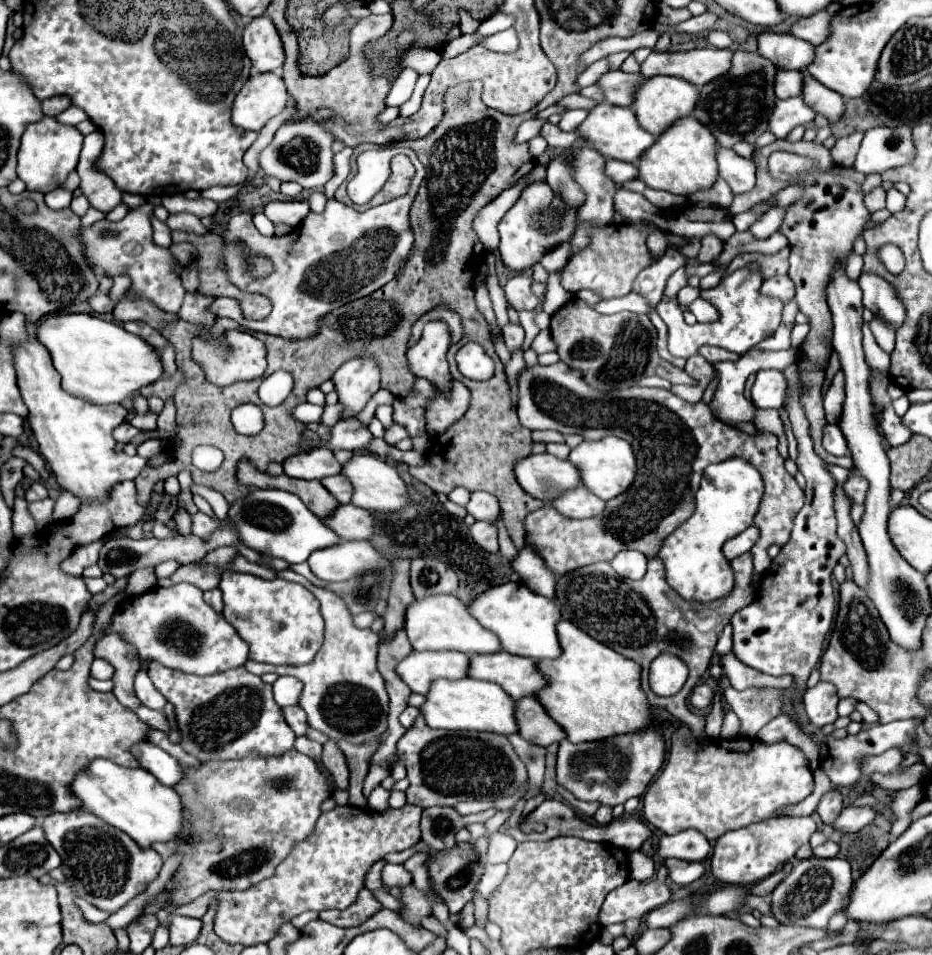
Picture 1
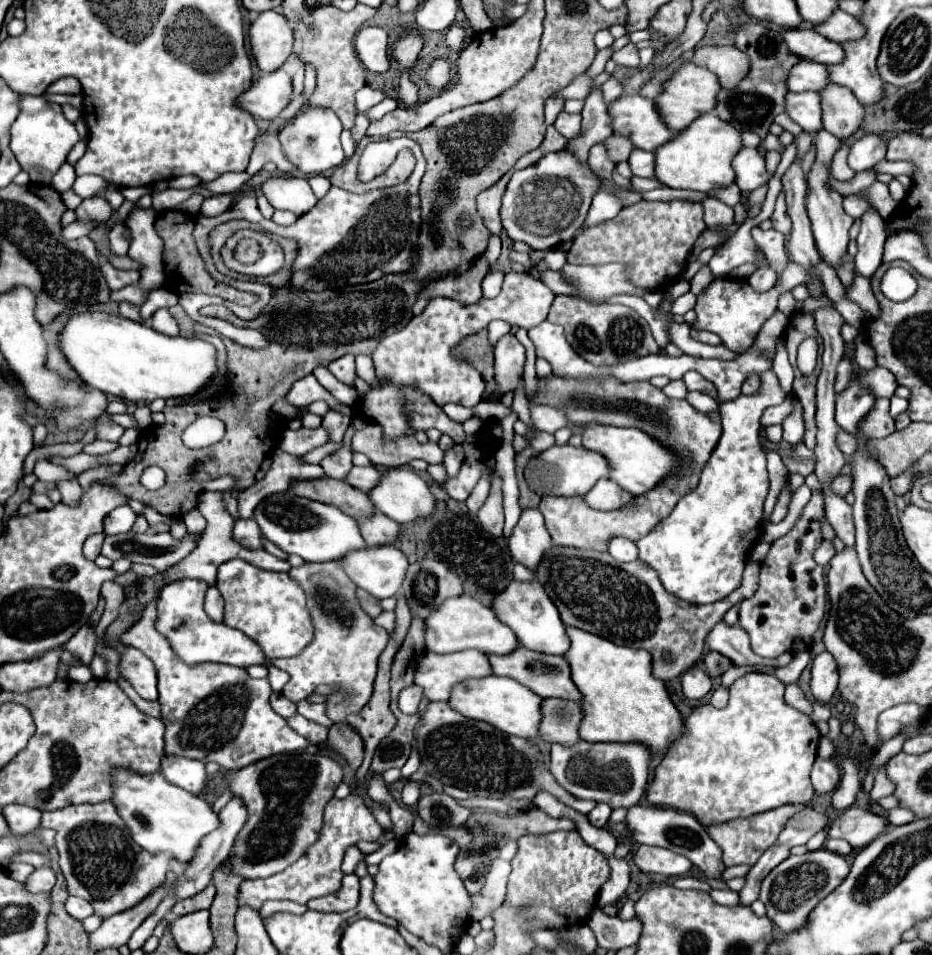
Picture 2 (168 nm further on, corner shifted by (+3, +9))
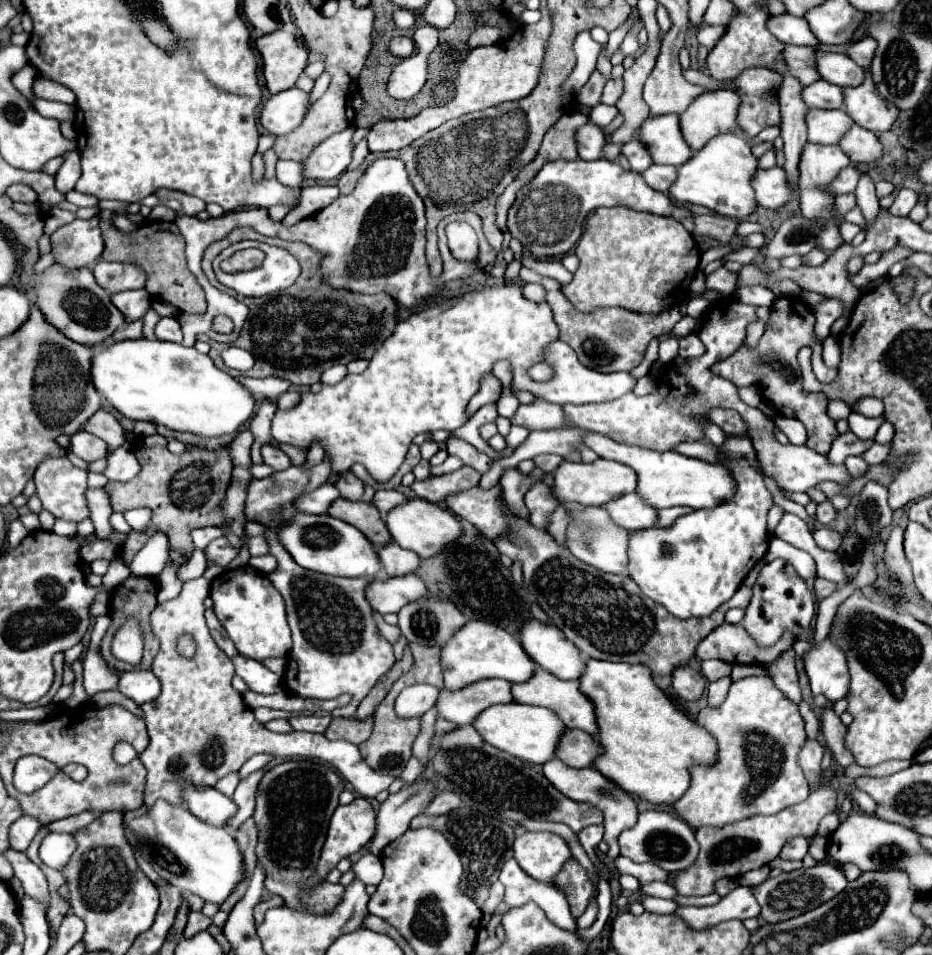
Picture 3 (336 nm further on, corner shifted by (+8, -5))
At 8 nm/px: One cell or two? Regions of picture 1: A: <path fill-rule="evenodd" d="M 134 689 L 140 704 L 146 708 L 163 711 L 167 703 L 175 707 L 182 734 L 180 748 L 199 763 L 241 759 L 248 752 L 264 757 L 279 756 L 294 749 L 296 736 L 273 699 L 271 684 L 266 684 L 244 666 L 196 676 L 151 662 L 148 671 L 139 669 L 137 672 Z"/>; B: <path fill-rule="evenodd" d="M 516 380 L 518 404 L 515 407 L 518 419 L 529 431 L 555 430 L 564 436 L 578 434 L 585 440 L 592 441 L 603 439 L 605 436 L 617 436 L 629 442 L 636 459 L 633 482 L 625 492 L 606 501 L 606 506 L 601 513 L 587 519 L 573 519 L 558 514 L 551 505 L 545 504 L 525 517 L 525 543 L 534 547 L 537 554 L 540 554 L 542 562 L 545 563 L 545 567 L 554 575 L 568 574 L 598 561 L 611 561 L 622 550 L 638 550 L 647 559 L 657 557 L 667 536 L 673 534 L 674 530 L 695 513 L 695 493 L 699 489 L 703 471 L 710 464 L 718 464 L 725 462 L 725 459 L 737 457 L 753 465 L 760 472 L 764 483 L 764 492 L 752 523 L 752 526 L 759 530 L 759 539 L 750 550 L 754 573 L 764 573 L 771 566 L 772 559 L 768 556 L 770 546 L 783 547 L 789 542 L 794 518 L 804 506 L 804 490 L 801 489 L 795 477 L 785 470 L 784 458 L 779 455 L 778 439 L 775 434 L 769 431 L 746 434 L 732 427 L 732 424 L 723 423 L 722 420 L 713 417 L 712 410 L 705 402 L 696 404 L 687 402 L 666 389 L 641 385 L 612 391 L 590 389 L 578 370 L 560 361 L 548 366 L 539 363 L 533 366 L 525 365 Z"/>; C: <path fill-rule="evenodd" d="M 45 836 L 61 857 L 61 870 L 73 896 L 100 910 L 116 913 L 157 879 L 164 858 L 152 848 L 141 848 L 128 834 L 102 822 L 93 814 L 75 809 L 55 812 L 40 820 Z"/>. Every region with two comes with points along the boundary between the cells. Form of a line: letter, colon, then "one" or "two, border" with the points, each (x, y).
A: two, border (148, 671), (147, 675), (153, 685), (168, 702)
B: one
C: one

